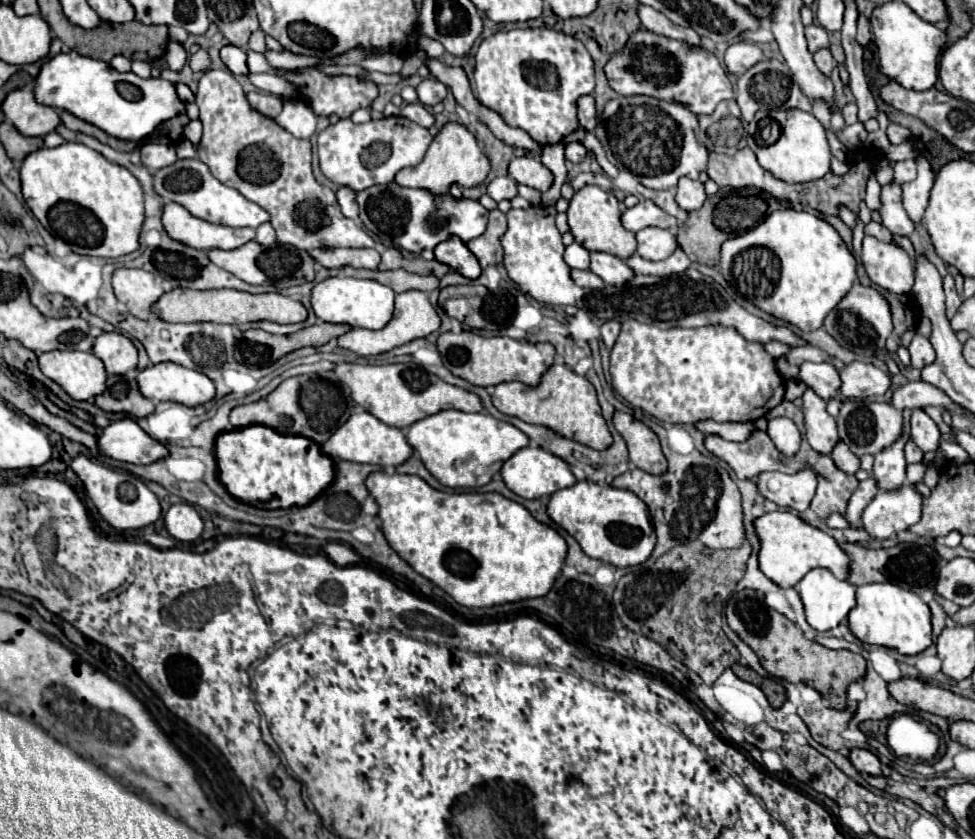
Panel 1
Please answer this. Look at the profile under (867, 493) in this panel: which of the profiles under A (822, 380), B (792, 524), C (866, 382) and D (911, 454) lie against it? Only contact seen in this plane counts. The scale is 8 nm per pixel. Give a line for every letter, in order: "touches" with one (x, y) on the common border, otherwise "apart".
A: apart
B: apart
C: apart
D: apart

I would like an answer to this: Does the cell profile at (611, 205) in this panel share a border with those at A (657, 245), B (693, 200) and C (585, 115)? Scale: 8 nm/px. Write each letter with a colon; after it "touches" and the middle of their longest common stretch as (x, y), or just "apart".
A: touches (636, 242)
B: apart
C: apart

